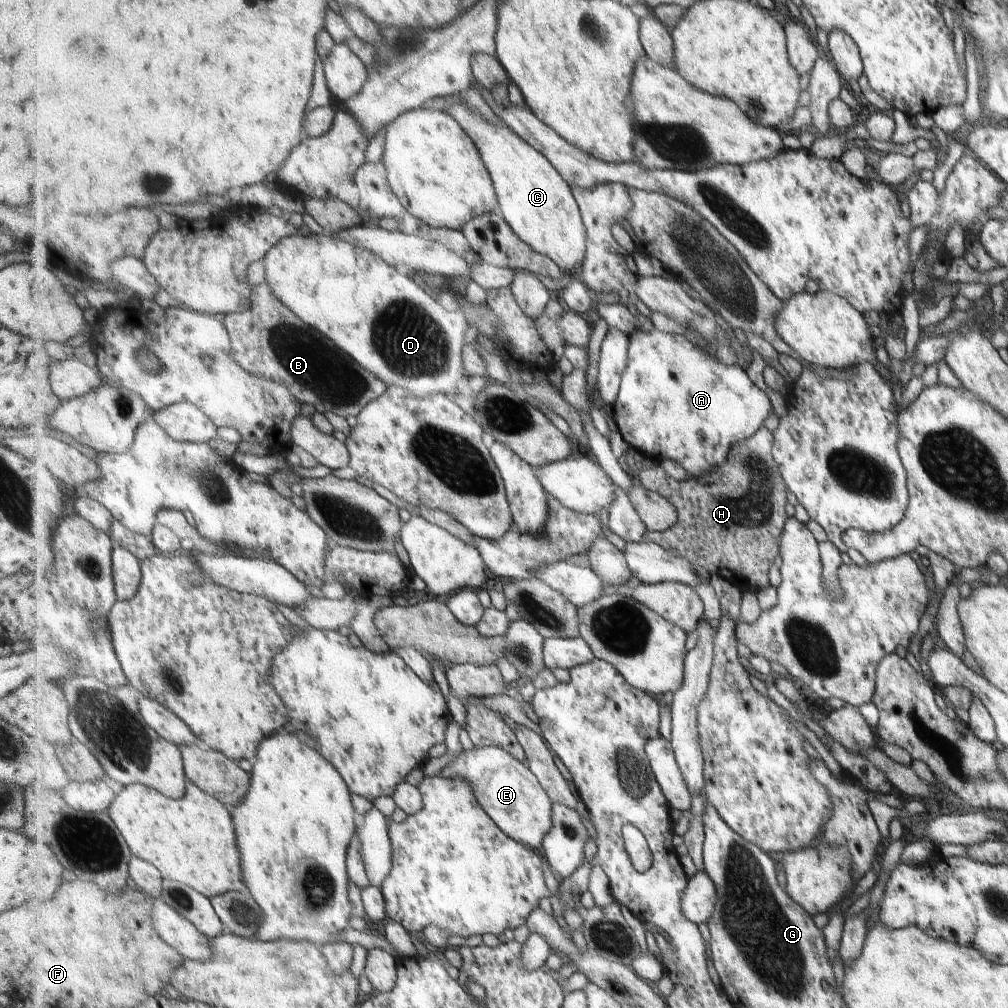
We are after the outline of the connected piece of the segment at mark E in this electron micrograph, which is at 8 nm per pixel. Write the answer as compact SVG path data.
M475 747L470 750L463 750L456 755L449 765L444 768L445 777L461 777L467 779L474 788L474 793L484 806L484 809L492 816L497 826L513 837L513 840L535 849L543 851L544 840L548 832L552 830L553 802L541 781L533 774L532 768L527 762L522 763L517 757L511 756L505 749L499 747Z

